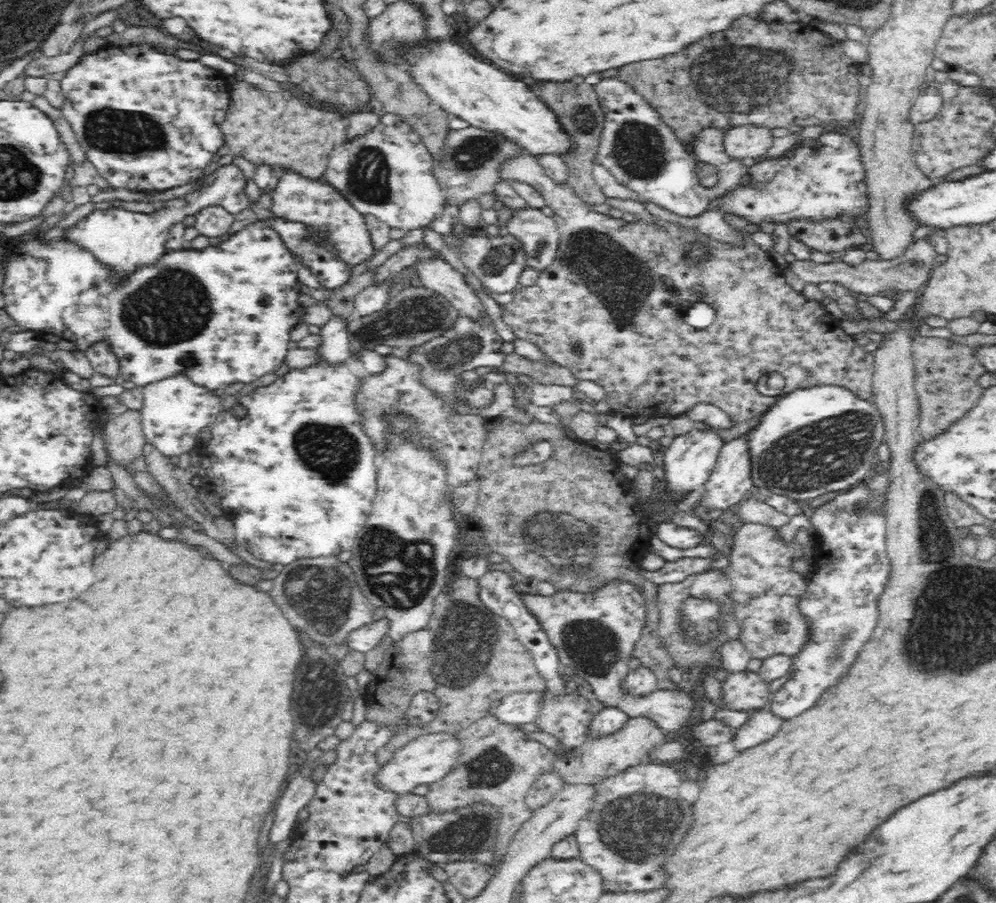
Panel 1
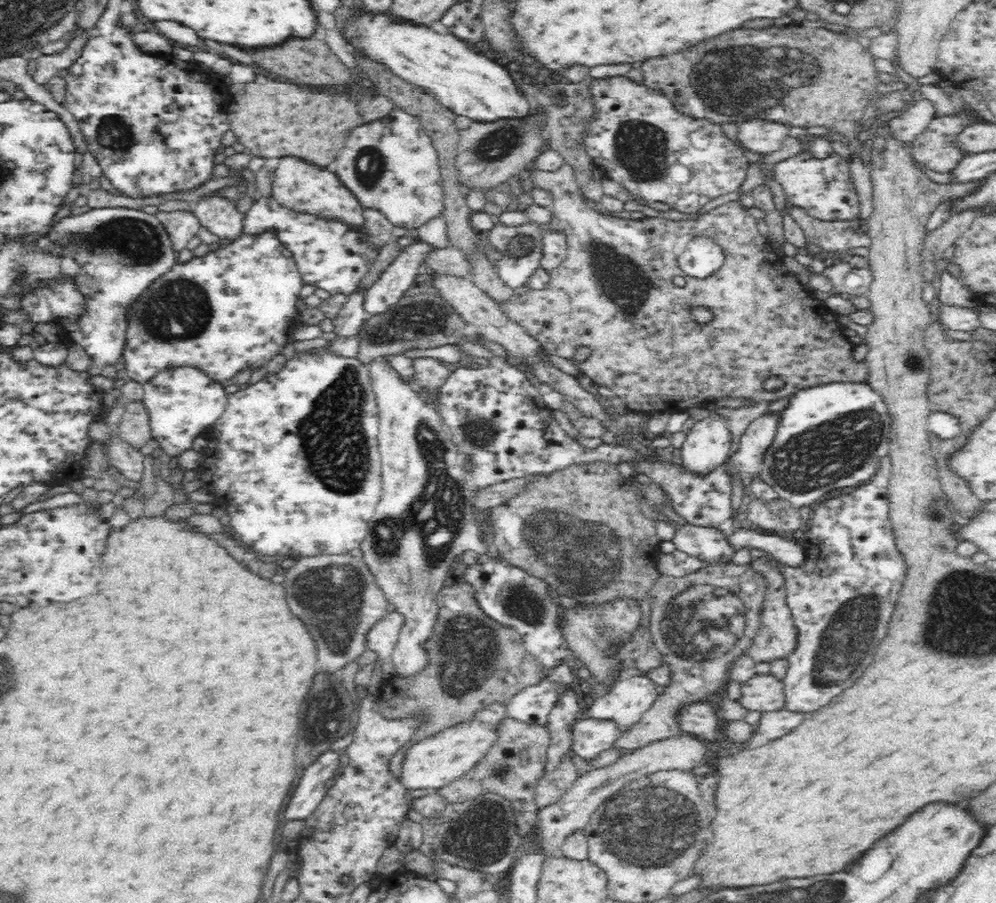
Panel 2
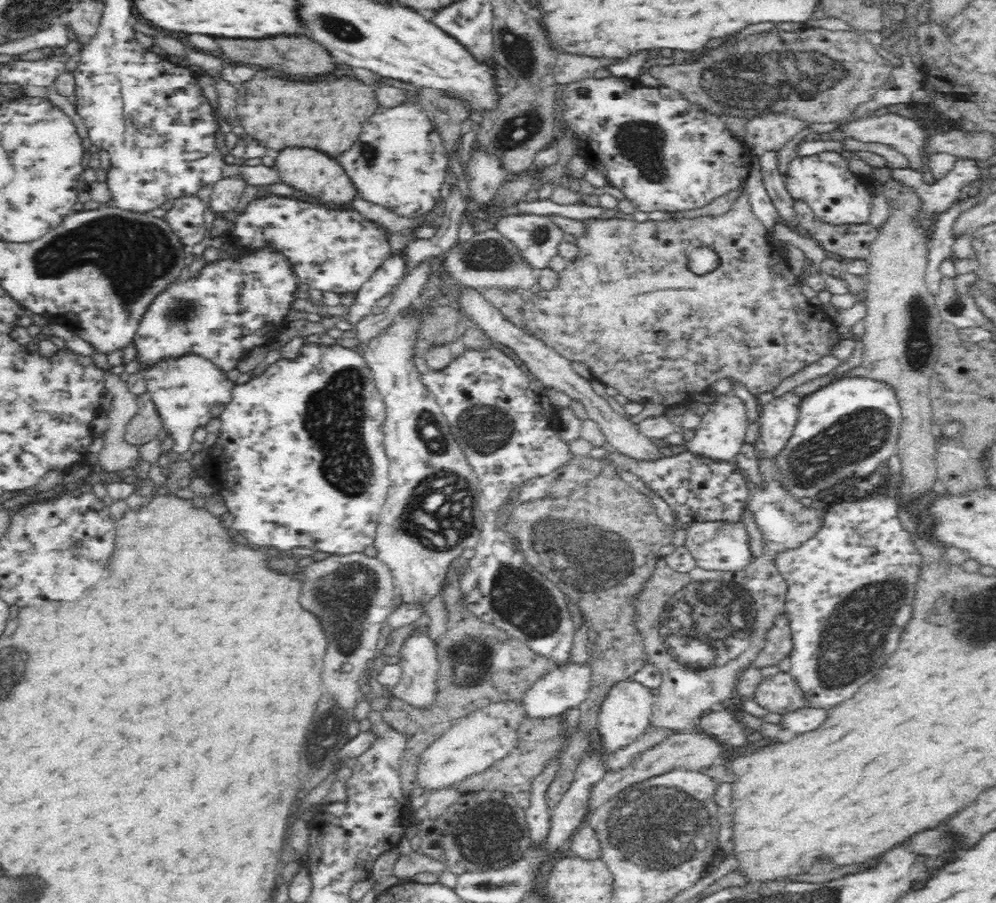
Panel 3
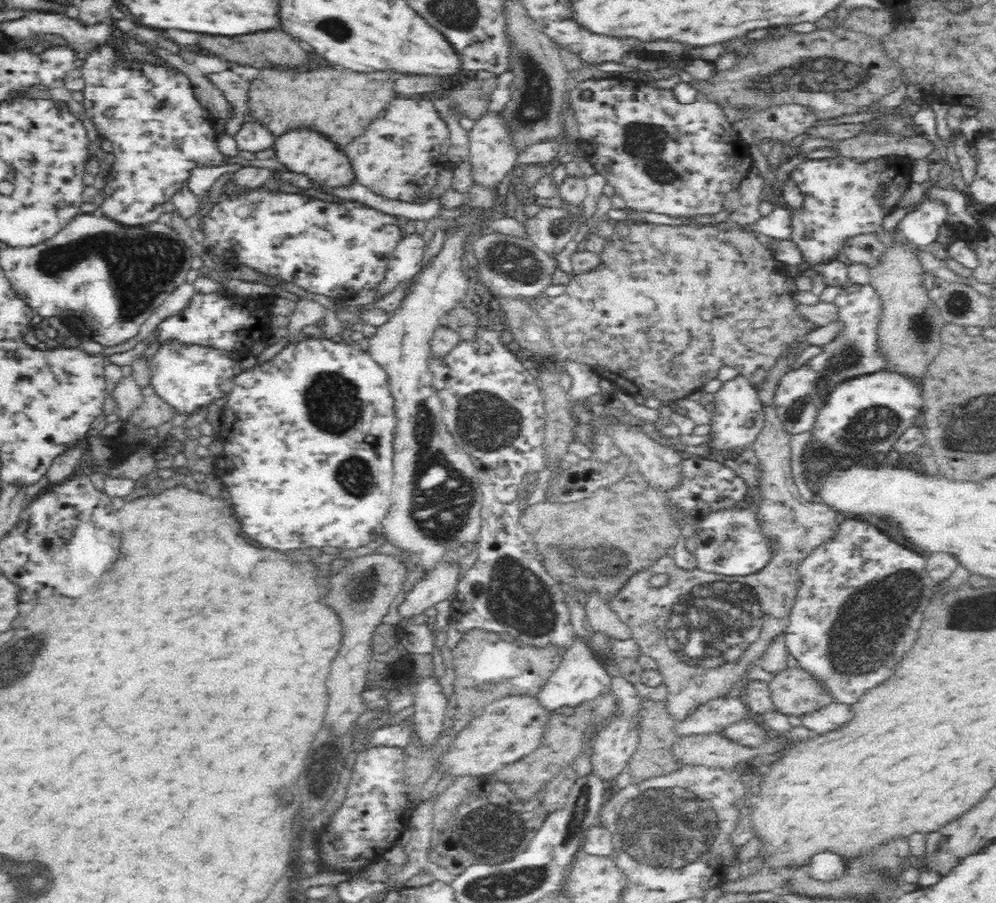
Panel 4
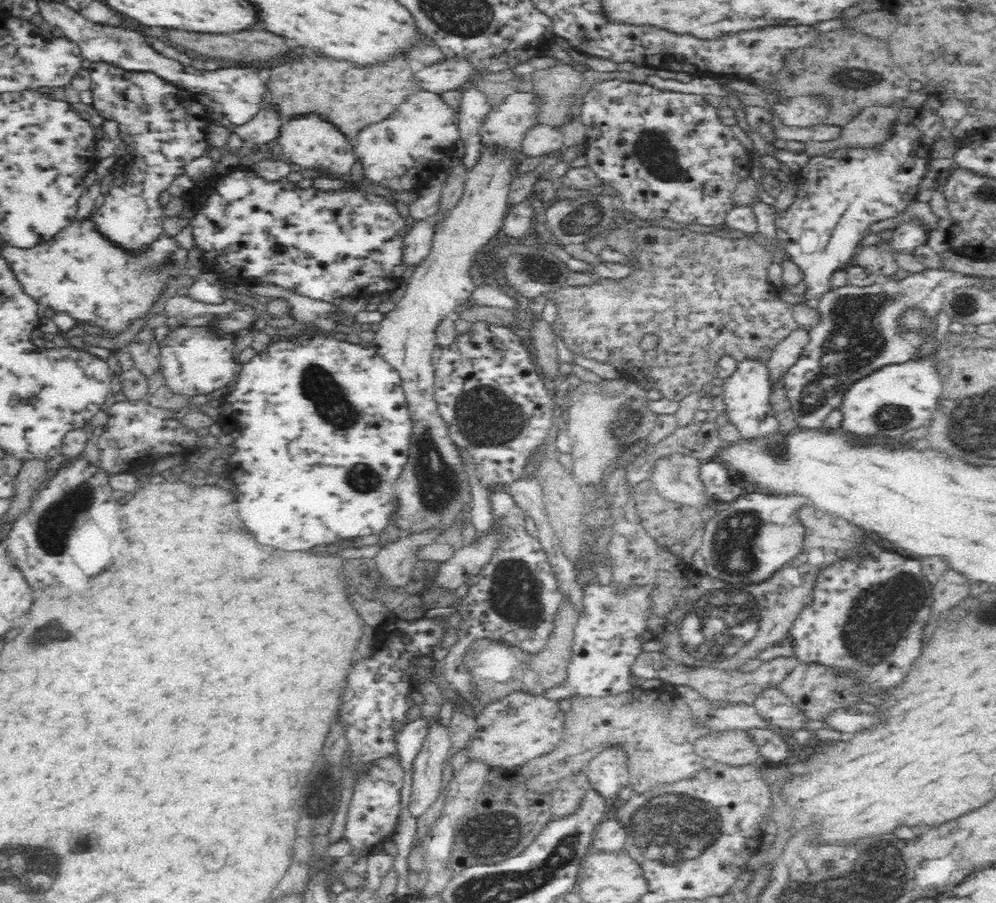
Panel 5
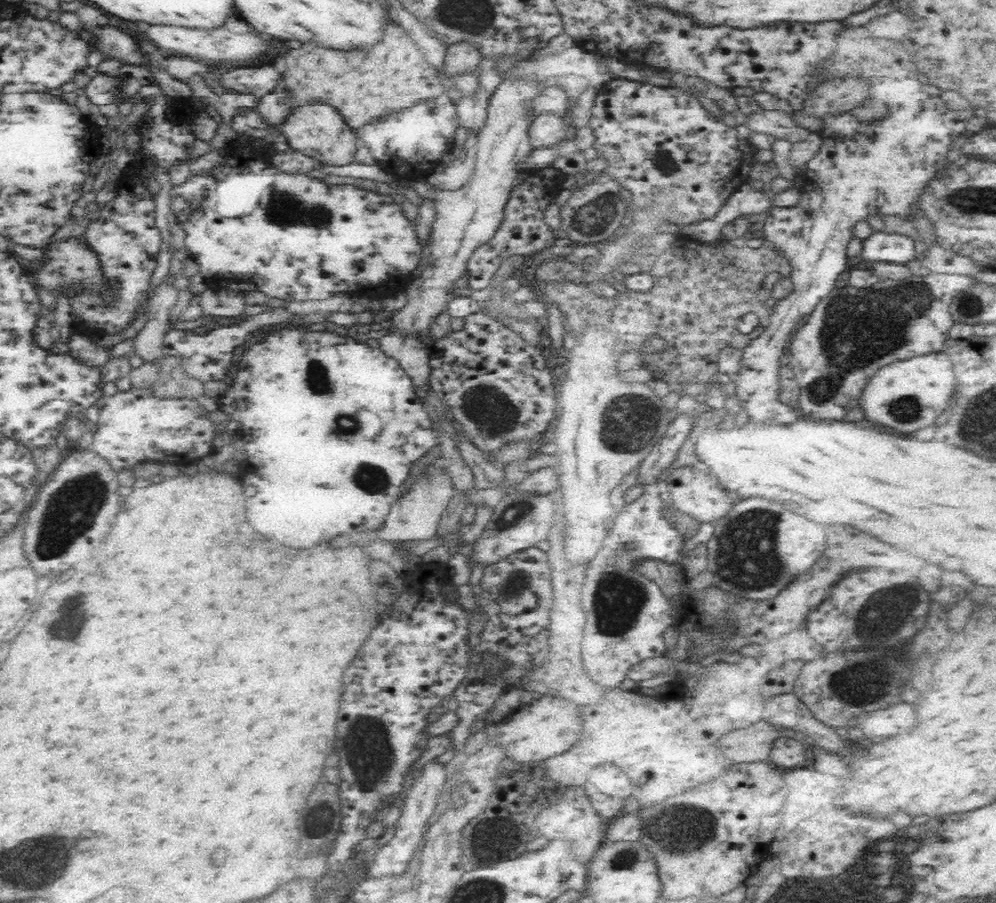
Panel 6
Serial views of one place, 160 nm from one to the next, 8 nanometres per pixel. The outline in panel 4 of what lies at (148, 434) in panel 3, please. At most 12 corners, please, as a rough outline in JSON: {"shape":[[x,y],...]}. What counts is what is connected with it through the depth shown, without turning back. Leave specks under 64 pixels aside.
{"shape":[[142,387],[142,404],[127,419],[140,430],[174,418],[176,409]]}

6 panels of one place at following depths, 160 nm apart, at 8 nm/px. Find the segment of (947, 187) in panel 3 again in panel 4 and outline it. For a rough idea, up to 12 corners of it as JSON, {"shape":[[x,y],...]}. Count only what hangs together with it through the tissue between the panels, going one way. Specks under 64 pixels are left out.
{"shape":[[923,198],[897,234],[920,250],[947,224],[947,206]]}

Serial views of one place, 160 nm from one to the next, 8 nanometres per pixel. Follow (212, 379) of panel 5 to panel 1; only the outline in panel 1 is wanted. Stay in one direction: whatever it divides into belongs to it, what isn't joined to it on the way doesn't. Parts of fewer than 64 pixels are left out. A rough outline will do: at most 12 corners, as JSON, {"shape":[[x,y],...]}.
{"shape":[[175,374],[141,386],[142,428],[166,457],[190,452],[222,396]]}

